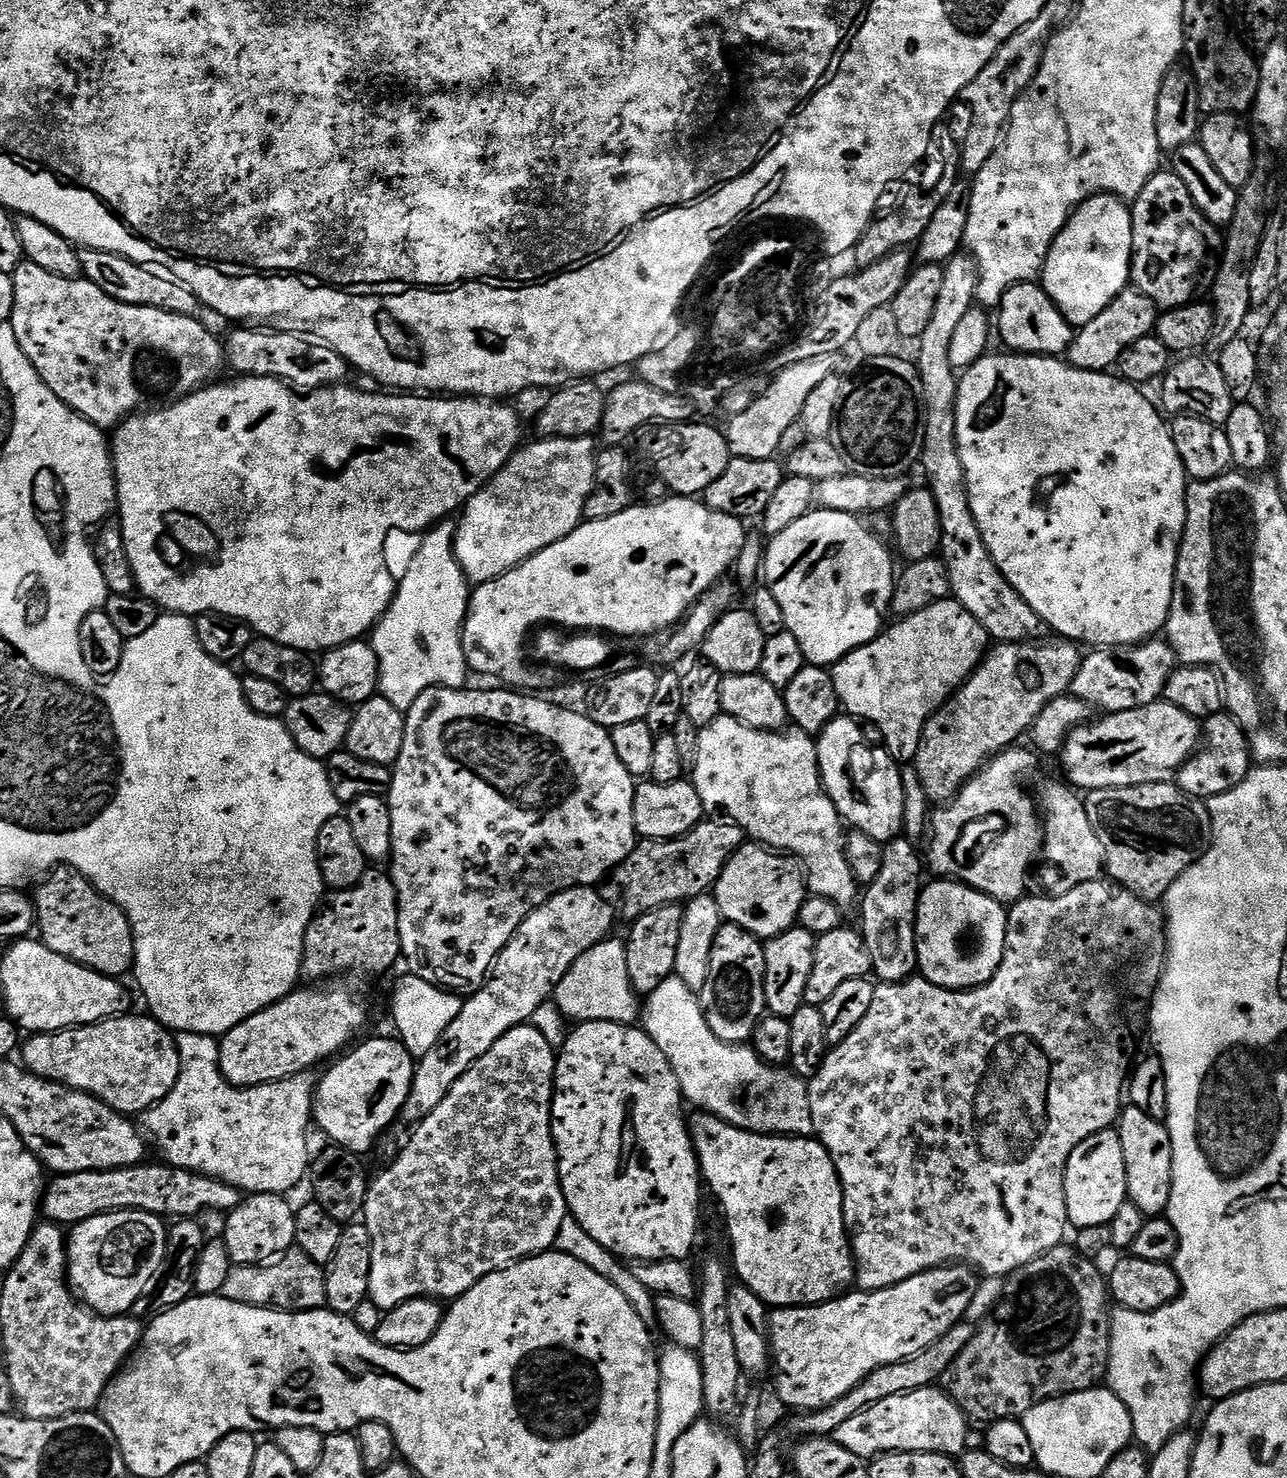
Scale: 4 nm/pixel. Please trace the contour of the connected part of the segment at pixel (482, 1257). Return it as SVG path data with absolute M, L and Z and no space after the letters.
M535 1023L519 1024L514 1030L502 1034L454 1086L442 1098L442 1102L425 1120L411 1129L412 1137L404 1144L404 1149L396 1156L396 1161L368 1185L368 1197L364 1203L362 1223L370 1230L372 1257L370 1258L370 1286L368 1299L386 1313L391 1308L402 1306L402 1302L431 1298L441 1302L451 1302L457 1296L466 1294L470 1286L474 1286L486 1274L496 1272L500 1268L508 1268L525 1260L528 1256L537 1256L549 1251L558 1238L558 1229L568 1217L568 1203L564 1201L564 1191L560 1185L560 1159L556 1153L556 1143L552 1137L552 1094L556 1087L557 1049L535 1028Z

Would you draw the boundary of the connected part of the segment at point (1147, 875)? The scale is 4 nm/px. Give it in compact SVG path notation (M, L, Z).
M1172 782L1094 790L1087 793L1084 809L1102 841L1107 875L1149 902L1163 901L1166 890L1212 843L1207 803L1187 796Z

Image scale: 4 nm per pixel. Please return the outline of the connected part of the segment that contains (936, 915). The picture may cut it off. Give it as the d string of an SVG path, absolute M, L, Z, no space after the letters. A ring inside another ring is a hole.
M947 878L933 879L933 884L925 883L920 893L916 911L916 949L918 950L918 972L923 979L939 988L977 988L998 970L1002 954L1006 950L1006 926L1008 925L1008 908L999 900L984 892L962 884L959 880Z

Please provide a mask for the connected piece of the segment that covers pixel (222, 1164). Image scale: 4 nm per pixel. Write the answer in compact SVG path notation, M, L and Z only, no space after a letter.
M189 1032L179 1033L176 1045L178 1046L178 1054L180 1055L180 1073L178 1074L178 1082L174 1082L174 1090L170 1090L170 1094L166 1094L166 1098L162 1098L162 1102L158 1102L154 1106L150 1106L144 1112L139 1113L138 1124L142 1129L143 1135L149 1141L156 1143L156 1148L161 1152L163 1159L167 1161L171 1167L185 1168L191 1172L197 1172L203 1176L209 1176L215 1180L221 1180L223 1184L229 1184L235 1188L239 1188L241 1193L255 1194L288 1194L291 1188L296 1188L300 1183L305 1183L306 1177L310 1172L310 1152L308 1156L308 1124L313 1123L312 1101L316 1095L317 1077L311 1071L300 1072L297 1076L291 1076L285 1080L278 1082L270 1082L269 1084L259 1084L253 1088L233 1088L231 1084L221 1083L221 1088L217 1090L213 1096L204 1096L212 1088L212 1076L208 1072L200 1072L200 1044L202 1038L198 1034L190 1034Z

